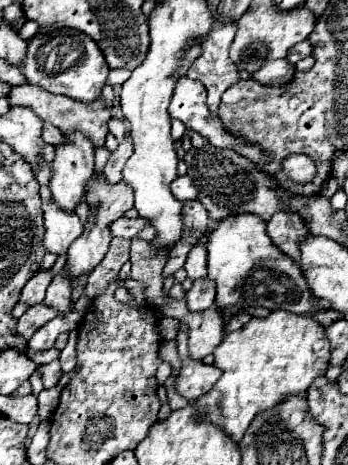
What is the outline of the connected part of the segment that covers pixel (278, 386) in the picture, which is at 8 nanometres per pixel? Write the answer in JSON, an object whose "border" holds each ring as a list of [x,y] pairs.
{"border":[[[271,311],[263,319],[251,319],[239,331],[225,335],[215,349],[215,367],[219,367],[223,375],[221,381],[195,403],[199,419],[223,427],[233,441],[241,441],[259,411],[275,407],[287,395],[305,393],[313,379],[325,375],[329,353],[331,345],[327,343],[325,327],[307,315]]]}

